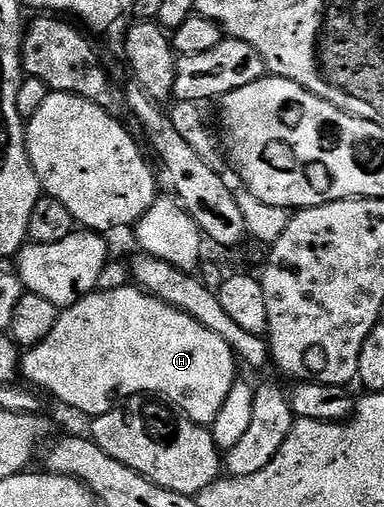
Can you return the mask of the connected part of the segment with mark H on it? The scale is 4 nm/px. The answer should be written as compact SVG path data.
M128 286L121 290L90 292L73 307L62 309L57 326L53 326L53 334L49 334L49 338L45 338L45 342L36 348L26 349L22 353L21 376L28 380L28 385L36 389L44 388L73 411L84 412L87 418L105 414L128 398L146 394L151 398L162 398L195 424L209 426L217 418L221 406L225 406L229 390L233 390L237 379L235 364L235 351L225 342L225 338L213 334L213 330L205 330L205 326L189 314L153 298L139 288Z

